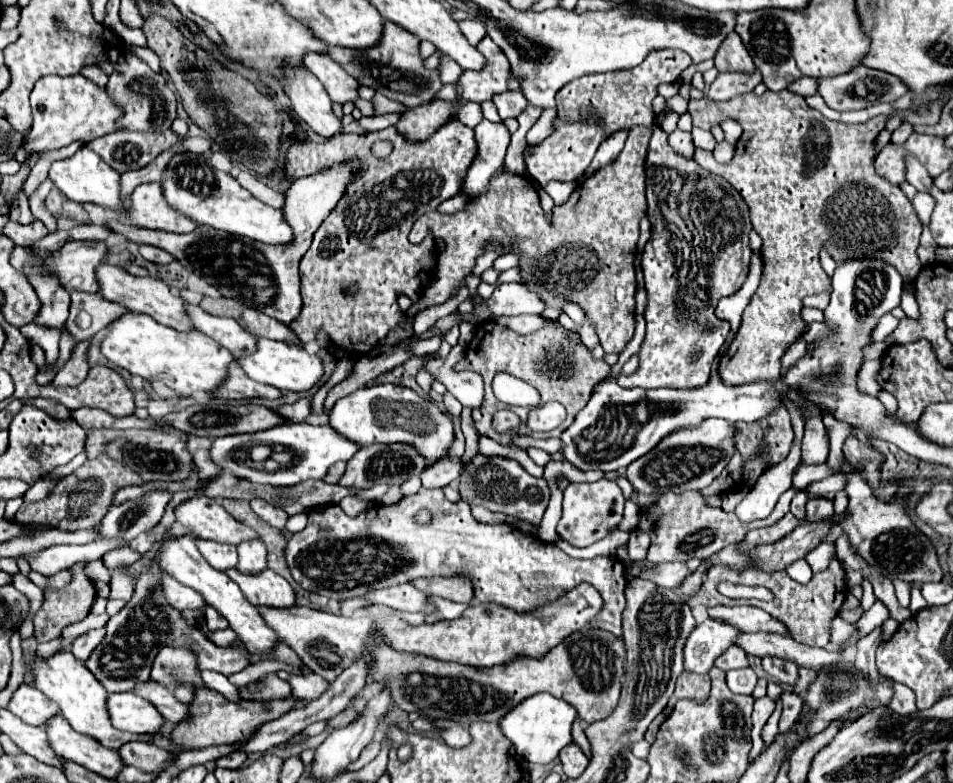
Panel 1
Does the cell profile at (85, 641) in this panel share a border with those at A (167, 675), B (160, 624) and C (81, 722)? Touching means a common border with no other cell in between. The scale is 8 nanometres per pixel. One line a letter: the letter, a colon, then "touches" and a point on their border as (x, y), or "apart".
A: apart
B: touches (97, 645)
C: touches (75, 657)

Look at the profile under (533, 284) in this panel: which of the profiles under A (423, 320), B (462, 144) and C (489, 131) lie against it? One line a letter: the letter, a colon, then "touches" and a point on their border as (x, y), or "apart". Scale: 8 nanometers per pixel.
A: touches (426, 308)
B: touches (412, 226)
C: touches (488, 186)

